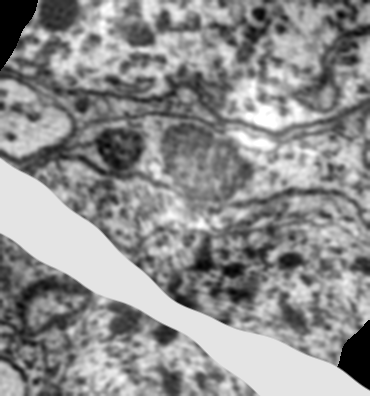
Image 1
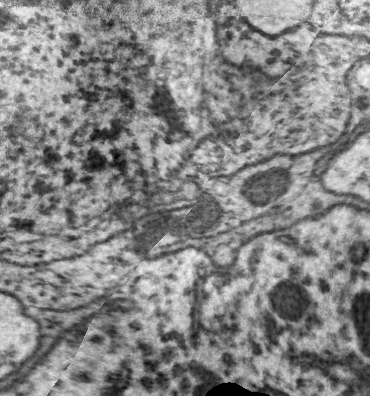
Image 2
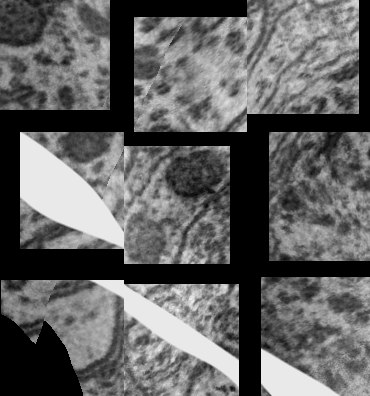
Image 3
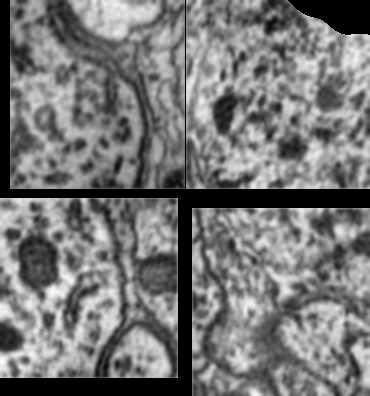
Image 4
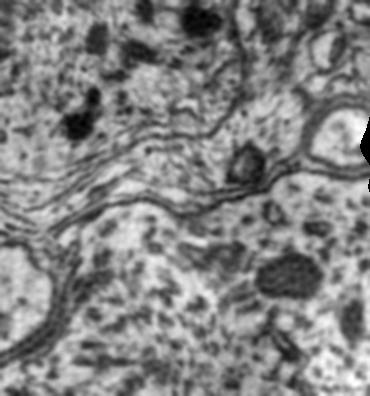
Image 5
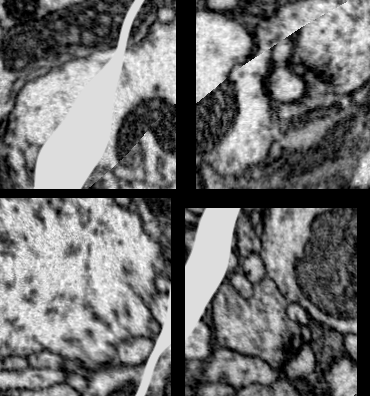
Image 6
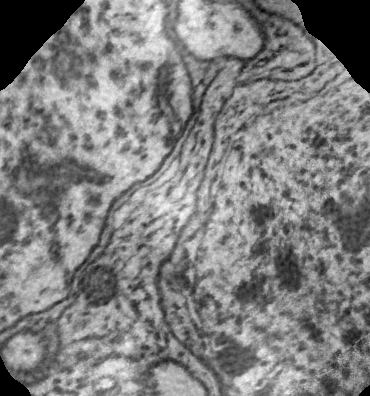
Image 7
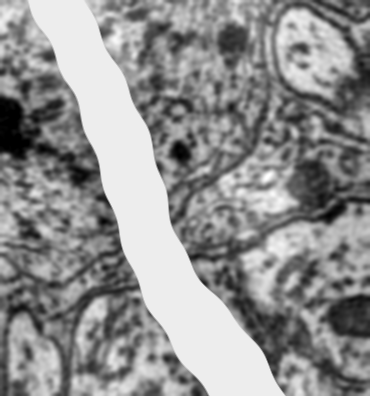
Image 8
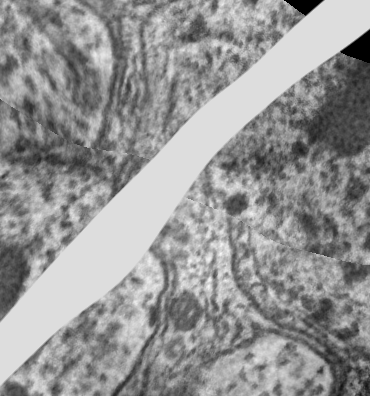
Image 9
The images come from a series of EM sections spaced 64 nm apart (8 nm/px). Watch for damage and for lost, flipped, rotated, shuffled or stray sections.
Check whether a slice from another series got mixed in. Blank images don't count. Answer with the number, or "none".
6

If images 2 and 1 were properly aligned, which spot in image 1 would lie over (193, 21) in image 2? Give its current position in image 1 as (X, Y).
(65, 389)

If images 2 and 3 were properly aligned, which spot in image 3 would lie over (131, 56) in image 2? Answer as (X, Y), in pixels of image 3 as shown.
(363, 312)

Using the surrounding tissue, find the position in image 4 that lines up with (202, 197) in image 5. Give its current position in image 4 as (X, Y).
(132, 228)

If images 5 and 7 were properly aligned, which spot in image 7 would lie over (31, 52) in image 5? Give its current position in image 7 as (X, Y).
(321, 198)

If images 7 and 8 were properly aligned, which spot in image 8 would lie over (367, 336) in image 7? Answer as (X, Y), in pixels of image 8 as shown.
(125, 7)

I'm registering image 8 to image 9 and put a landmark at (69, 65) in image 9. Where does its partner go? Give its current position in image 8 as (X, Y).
(119, 333)

